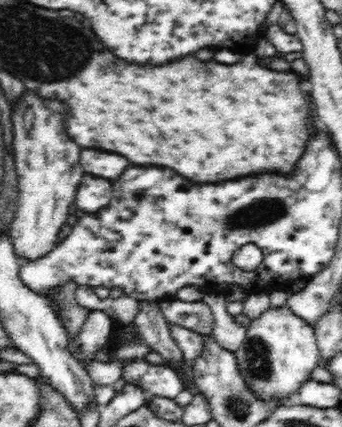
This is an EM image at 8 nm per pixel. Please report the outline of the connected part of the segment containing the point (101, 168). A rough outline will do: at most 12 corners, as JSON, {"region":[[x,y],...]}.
{"region":[[82,150],[86,172],[120,178],[130,162],[104,150]]}

